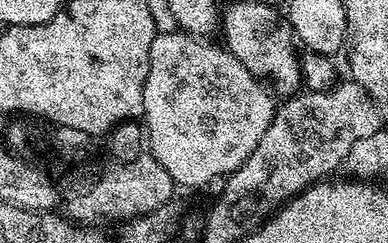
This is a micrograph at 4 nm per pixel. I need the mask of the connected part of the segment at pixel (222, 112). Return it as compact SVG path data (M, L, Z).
M161 31L148 46L148 73L142 85L142 124L146 129L147 147L175 183L196 188L210 183L215 176L227 177L246 162L270 126L278 100L269 85L246 70L227 48L215 48L212 42L172 31Z

